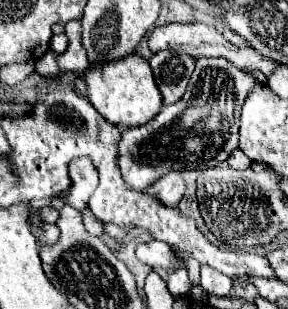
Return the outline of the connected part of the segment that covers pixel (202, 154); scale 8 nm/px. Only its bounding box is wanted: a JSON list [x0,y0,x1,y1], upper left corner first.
[117,58,255,192]

